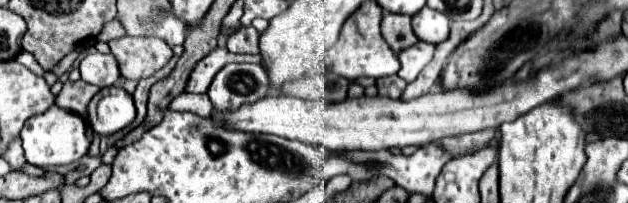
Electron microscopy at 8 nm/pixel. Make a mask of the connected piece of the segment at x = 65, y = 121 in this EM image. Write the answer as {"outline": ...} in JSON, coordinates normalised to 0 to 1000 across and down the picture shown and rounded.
{"outline":[[[81,522],[68,562],[49,571],[33,640],[40,788],[53,818],[62,818],[62,828],[123,798],[126,778],[132,778],[139,759],[142,709],[145,709],[135,640],[139,631],[135,631],[135,601],[129,571],[113,562],[110,542],[100,542],[94,522]]]}

